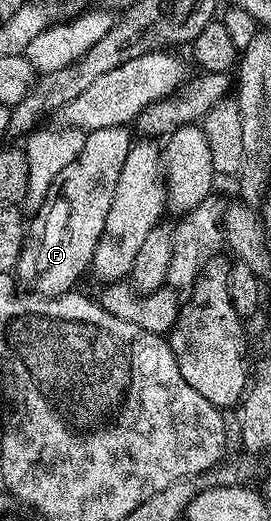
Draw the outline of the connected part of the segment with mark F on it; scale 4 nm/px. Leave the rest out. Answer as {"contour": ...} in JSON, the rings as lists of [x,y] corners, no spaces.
{"contour":[[[115,127],[106,129],[96,129],[86,132],[86,141],[80,149],[80,154],[76,154],[76,158],[72,158],[69,166],[64,166],[64,170],[60,170],[60,174],[56,174],[56,178],[52,182],[52,186],[48,190],[48,194],[44,198],[42,205],[33,213],[34,221],[29,221],[28,231],[25,233],[22,241],[22,253],[18,259],[18,267],[16,269],[16,280],[25,291],[34,292],[37,296],[62,296],[64,293],[71,291],[75,287],[74,284],[81,278],[85,272],[93,265],[94,255],[96,254],[96,246],[100,242],[100,234],[104,234],[104,222],[108,219],[108,210],[112,206],[112,194],[116,194],[116,182],[120,179],[120,169],[124,167],[124,158],[128,158],[128,150],[132,143],[129,127]]]}

